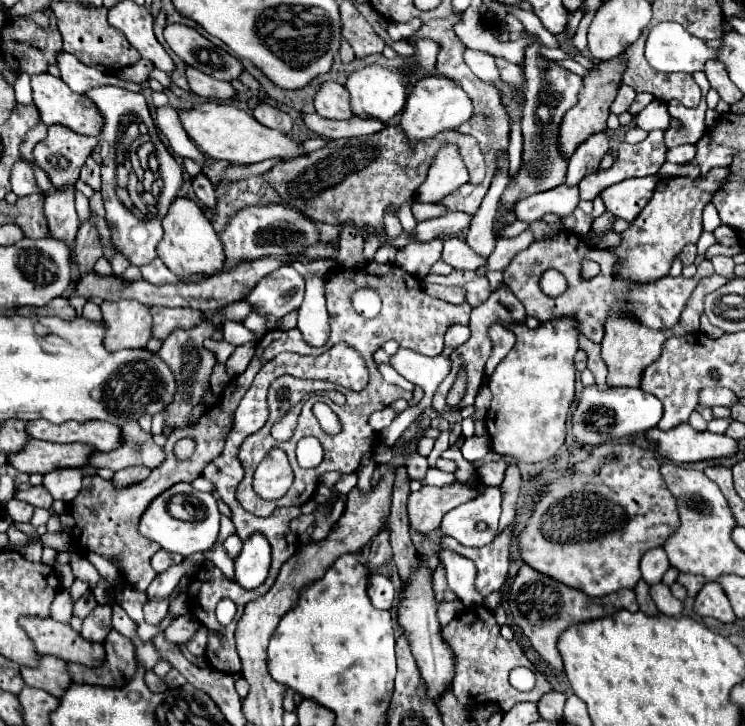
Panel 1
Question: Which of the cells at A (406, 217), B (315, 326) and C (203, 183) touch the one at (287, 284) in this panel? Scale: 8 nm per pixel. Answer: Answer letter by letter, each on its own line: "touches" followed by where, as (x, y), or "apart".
A: apart
B: touches (303, 295)
C: apart

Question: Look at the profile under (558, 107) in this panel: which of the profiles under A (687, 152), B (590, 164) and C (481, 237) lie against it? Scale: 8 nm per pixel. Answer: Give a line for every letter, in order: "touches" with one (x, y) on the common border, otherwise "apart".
A: apart
B: touches (565, 172)
C: touches (504, 189)

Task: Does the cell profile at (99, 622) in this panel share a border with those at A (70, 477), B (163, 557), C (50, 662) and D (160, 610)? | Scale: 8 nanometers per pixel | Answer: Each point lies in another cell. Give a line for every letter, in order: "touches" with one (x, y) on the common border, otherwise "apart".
A: apart
B: apart
C: apart
D: apart

